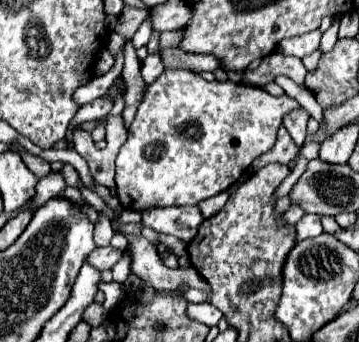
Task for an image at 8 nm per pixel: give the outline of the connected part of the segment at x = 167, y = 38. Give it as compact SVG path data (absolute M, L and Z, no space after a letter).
M169 30L169 32L161 32L159 38L159 46L179 46L183 42L183 30Z

